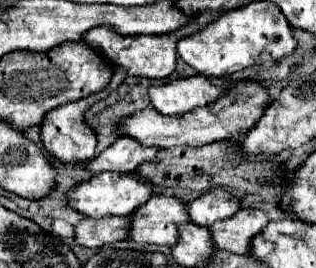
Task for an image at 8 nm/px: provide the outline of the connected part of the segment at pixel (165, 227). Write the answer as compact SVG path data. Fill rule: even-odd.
M154 195L150 203L142 205L138 211L130 215L132 225L130 225L130 235L128 239L134 239L138 243L156 243L156 245L168 245L172 247L180 239L180 223L188 223L188 205L180 201L174 195Z

